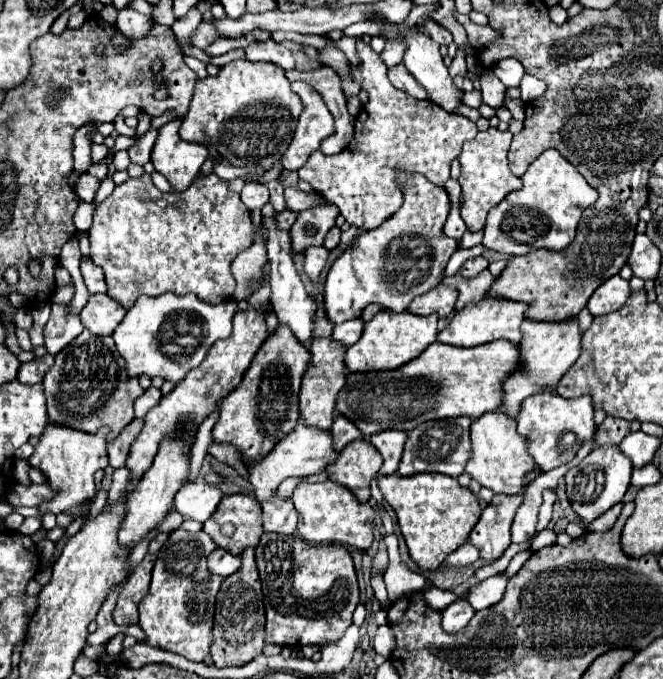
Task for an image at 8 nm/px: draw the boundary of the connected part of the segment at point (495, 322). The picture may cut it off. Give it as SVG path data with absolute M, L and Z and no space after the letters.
M483 299L477 305L467 305L461 311L457 311L451 323L437 335L437 341L445 345L455 345L455 347L477 347L497 339L519 343L521 341L519 327L521 327L521 321L525 319L525 311L527 311L527 303L507 301L507 299Z

